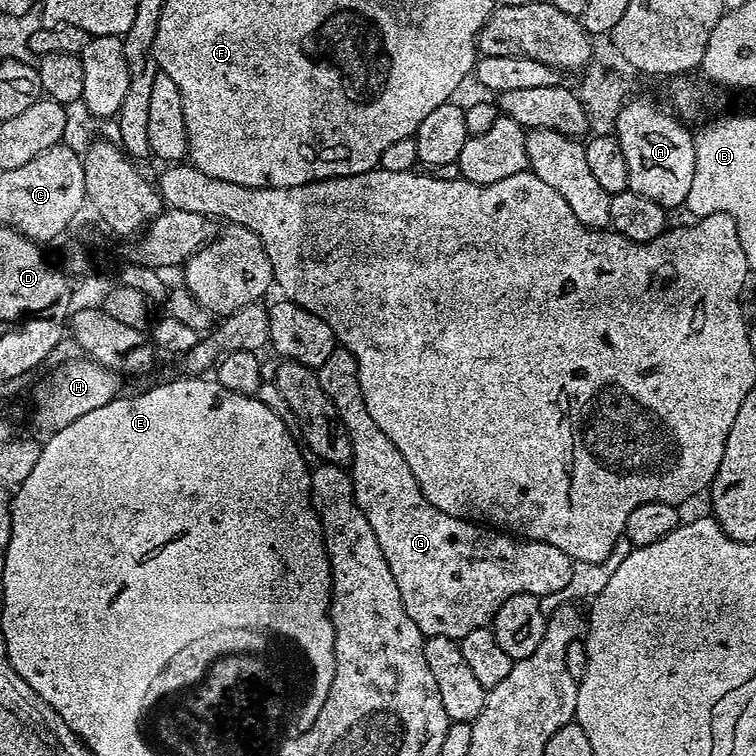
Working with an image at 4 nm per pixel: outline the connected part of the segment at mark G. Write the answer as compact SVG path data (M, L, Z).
M337 346L330 354L330 358L326 358L326 362L322 362L322 366L315 369L315 373L322 390L326 390L326 398L330 398L330 402L334 402L334 410L338 410L340 421L344 423L344 429L348 431L350 446L352 447L350 471L352 473L352 485L354 486L354 498L358 502L362 514L366 514L366 522L370 522L370 526L374 530L374 538L378 538L378 546L382 546L382 554L386 557L386 566L390 566L390 574L394 574L394 582L398 582L398 594L402 598L402 606L406 606L406 614L410 614L410 618L414 618L414 626L418 626L418 630L424 637L441 636L459 642L463 636L470 634L470 630L489 627L498 606L502 606L502 602L506 602L506 598L510 598L514 594L530 594L531 596L542 597L546 594L554 594L554 590L562 590L562 586L566 586L566 582L570 582L573 560L566 554L562 554L562 550L558 550L558 546L550 546L545 540L517 538L515 535L497 530L491 526L485 526L480 522L459 520L457 516L451 516L442 510L438 510L425 498L414 478L414 474L410 470L410 466L406 466L406 458L402 458L402 453L398 451L398 446L394 446L394 442L390 442L390 438L386 438L386 434L382 434L382 430L378 430L374 418L370 418L370 414L366 414L366 402L362 402L362 390L356 377L358 366L355 358L346 349Z

